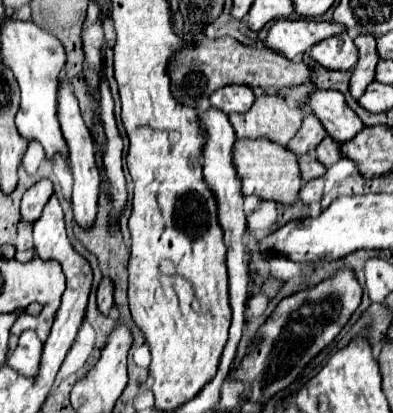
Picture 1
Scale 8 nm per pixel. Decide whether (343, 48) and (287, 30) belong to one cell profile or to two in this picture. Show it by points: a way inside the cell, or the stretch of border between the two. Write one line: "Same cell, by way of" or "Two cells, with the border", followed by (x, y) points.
Two cells, with the border (309, 53), (309, 50), (312, 50), (316, 43), (347, 32)

